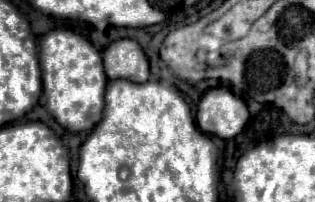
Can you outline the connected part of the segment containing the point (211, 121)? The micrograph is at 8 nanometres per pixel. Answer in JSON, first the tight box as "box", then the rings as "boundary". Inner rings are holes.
{"box":[196,87,250,139],"boundary":[[[216,87],[208,89],[200,103],[196,121],[204,133],[216,135],[220,139],[236,137],[248,123],[250,113],[242,99],[234,97],[228,89]]]}

